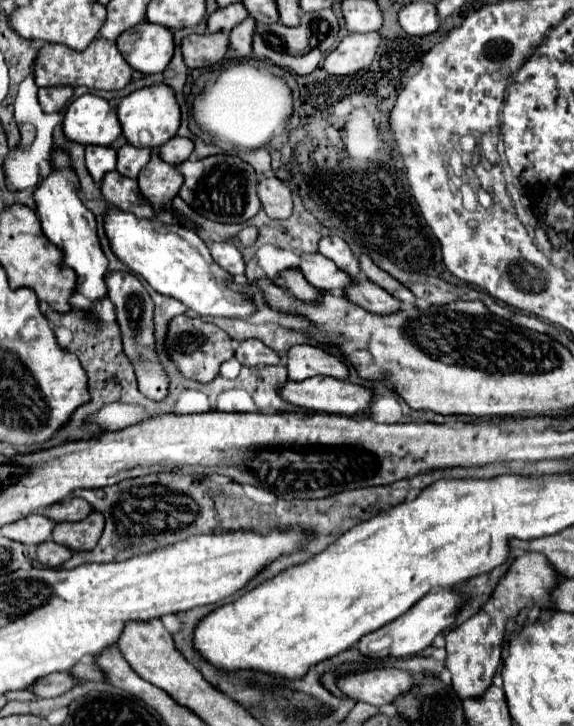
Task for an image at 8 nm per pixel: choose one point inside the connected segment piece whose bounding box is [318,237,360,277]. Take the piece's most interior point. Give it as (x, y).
(336, 249)

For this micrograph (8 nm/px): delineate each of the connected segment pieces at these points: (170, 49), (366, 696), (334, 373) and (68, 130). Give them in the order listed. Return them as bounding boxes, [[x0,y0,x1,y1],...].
[[116,21,174,75],[336,669,414,707],[288,345,348,381],[62,95,120,145]]

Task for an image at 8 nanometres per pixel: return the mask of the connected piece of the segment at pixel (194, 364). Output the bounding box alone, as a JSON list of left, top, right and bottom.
[166,315,234,383]

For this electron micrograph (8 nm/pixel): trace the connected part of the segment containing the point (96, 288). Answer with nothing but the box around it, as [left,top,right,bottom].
[34,149,108,301]

